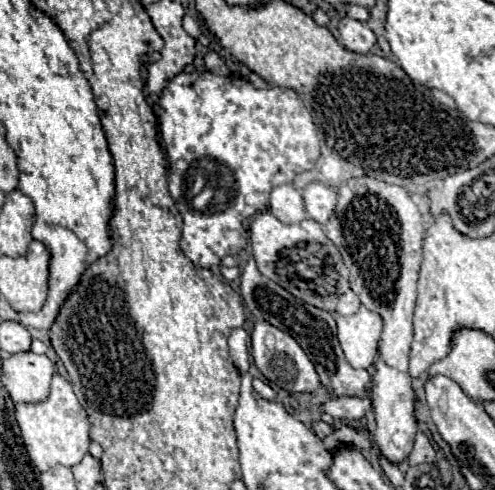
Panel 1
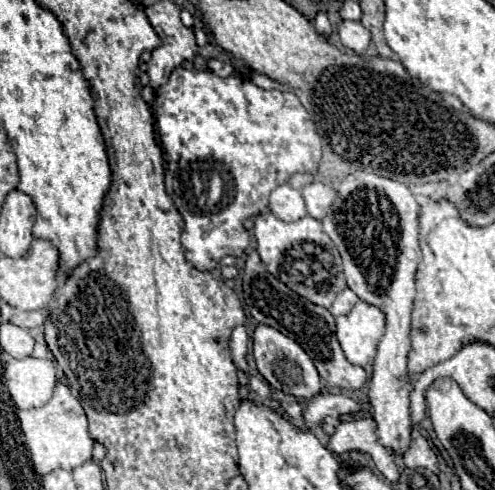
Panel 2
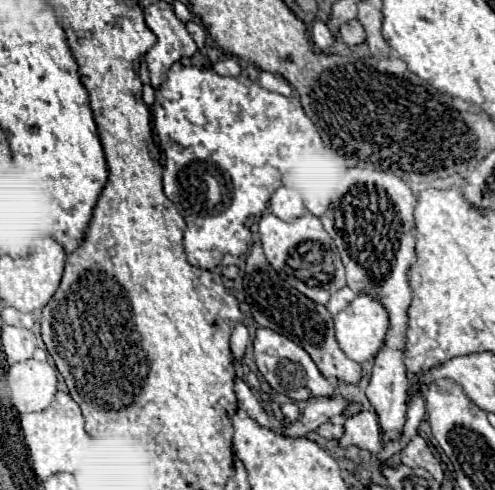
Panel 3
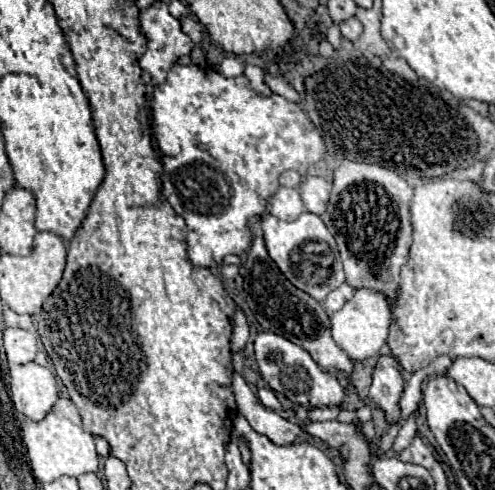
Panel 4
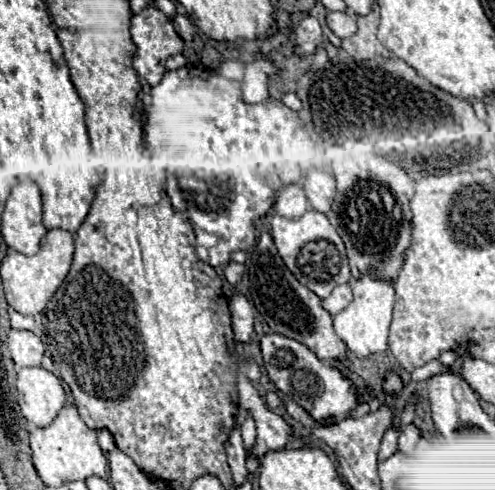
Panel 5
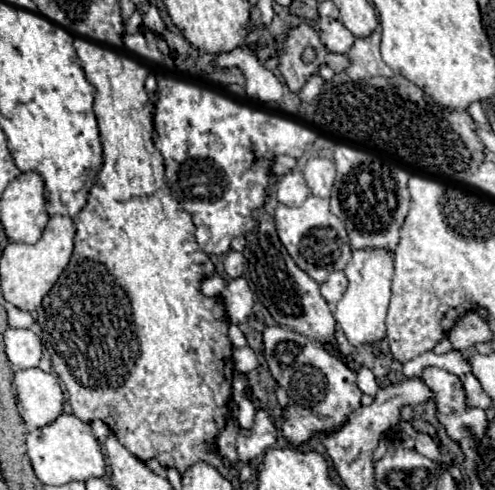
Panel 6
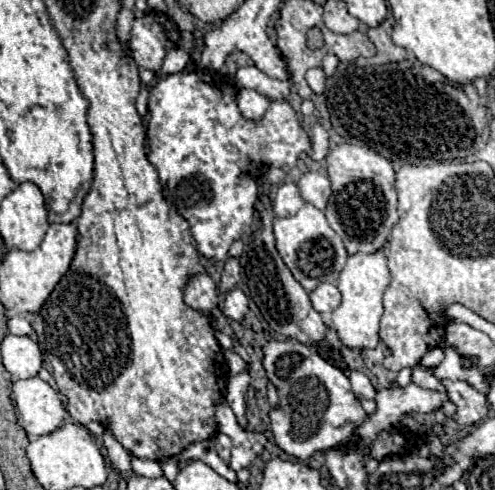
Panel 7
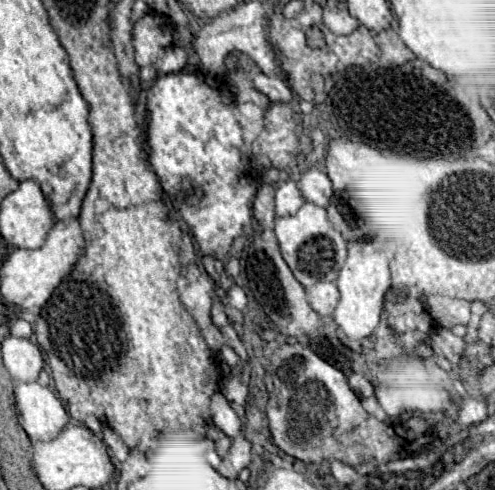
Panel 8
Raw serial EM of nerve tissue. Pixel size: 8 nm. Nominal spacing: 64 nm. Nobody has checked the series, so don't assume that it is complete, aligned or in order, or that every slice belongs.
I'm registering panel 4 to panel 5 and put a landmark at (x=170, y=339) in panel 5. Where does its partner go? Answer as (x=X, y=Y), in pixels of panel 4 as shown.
(x=165, y=340)

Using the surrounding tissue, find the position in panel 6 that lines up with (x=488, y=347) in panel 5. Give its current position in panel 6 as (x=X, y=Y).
(x=487, y=338)

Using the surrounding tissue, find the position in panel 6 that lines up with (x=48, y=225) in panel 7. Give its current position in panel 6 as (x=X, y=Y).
(x=52, y=214)

